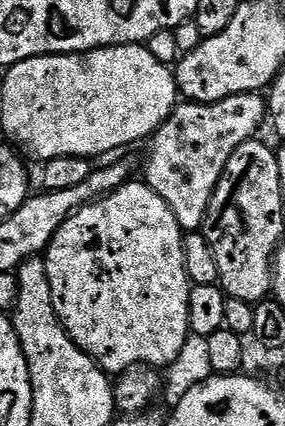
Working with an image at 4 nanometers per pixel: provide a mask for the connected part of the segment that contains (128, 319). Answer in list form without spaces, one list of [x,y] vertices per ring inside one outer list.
[[[127,181],[123,186],[114,189],[110,195],[104,195],[102,199],[94,199],[92,203],[86,203],[80,207],[70,219],[59,229],[59,233],[50,241],[43,255],[45,272],[49,278],[49,284],[53,290],[53,304],[61,323],[65,326],[65,332],[70,335],[84,351],[101,366],[102,371],[110,376],[117,377],[122,372],[137,364],[145,364],[156,369],[168,369],[175,363],[184,349],[185,342],[191,336],[189,322],[189,297],[191,292],[191,280],[187,266],[187,254],[185,255],[185,239],[181,236],[183,224],[177,219],[175,213],[159,197],[159,193],[151,190],[148,182],[133,183]]]

